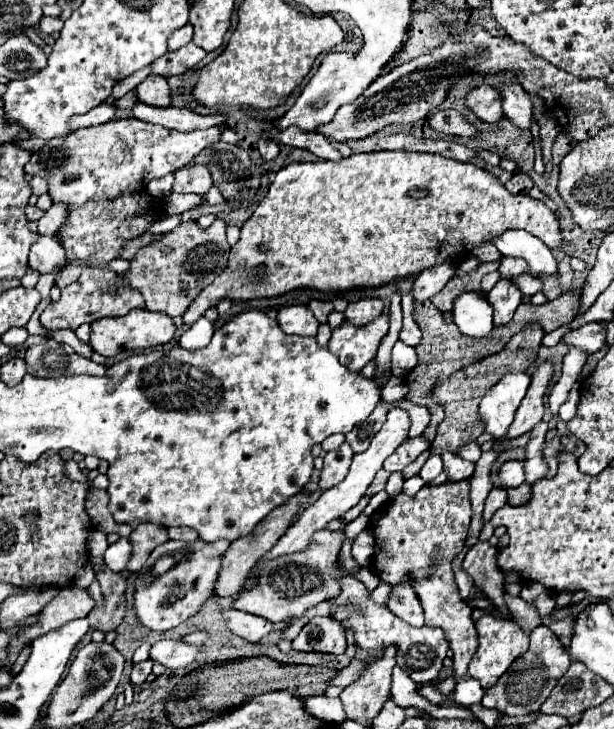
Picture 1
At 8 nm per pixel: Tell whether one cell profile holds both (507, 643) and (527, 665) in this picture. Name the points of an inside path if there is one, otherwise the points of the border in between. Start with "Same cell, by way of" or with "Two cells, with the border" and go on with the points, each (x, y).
Two cells, with the border (485, 691), (496, 684), (498, 678), (501, 678), (502, 674), (505, 674), (510, 669), (516, 658), (521, 657), (522, 654), (528, 651), (529, 635)

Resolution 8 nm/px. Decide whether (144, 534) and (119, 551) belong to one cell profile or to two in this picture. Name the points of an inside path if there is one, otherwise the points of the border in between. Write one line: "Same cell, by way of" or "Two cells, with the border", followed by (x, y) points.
Two cells, with the border (126, 573), (126, 568), (128, 562), (130, 561), (130, 558), (132, 557), (133, 552), (133, 546), (130, 542), (129, 537)

